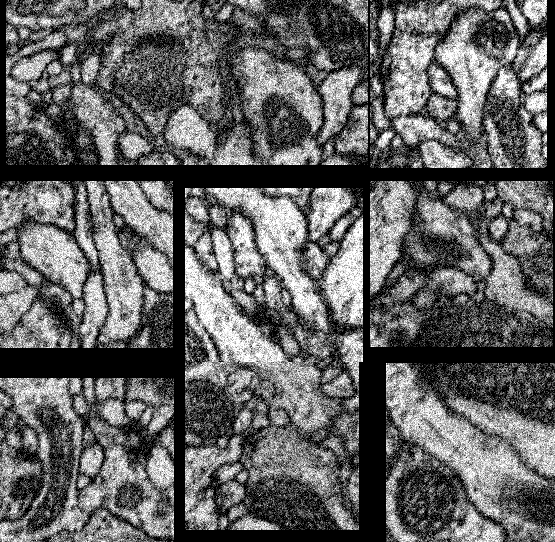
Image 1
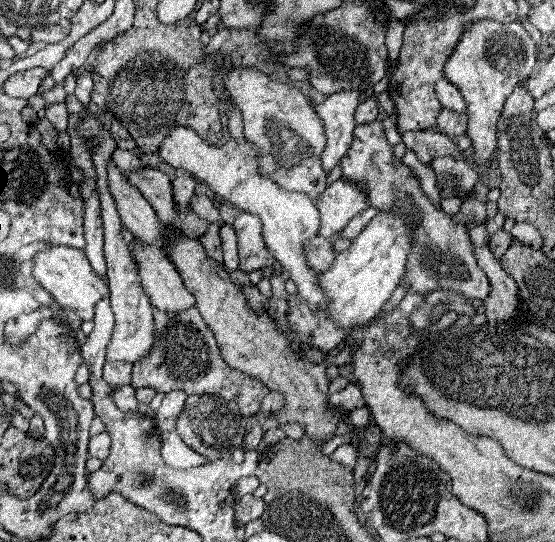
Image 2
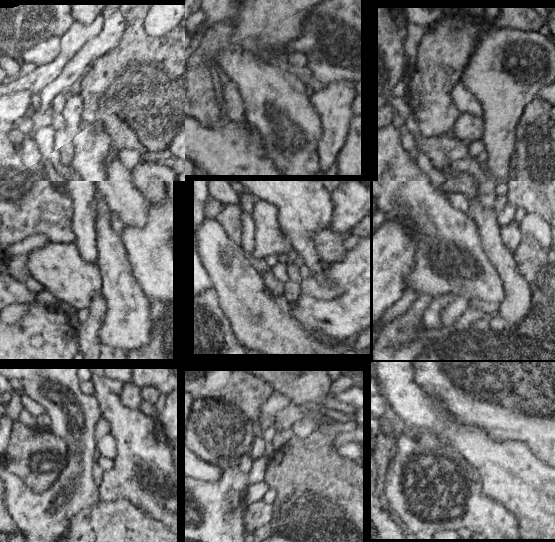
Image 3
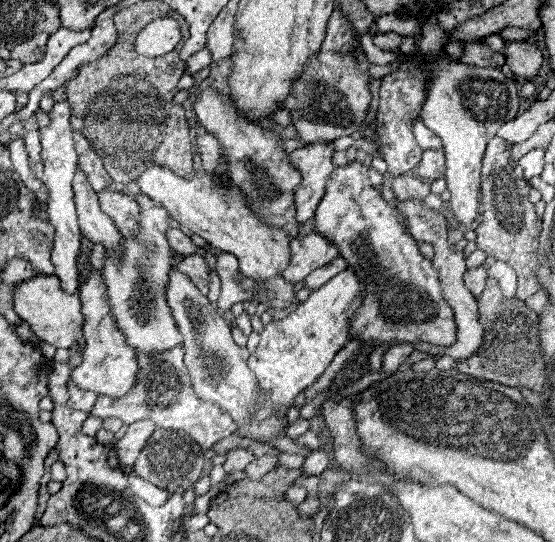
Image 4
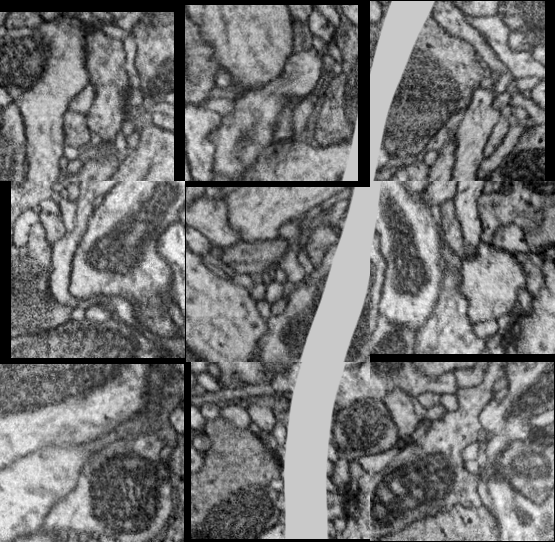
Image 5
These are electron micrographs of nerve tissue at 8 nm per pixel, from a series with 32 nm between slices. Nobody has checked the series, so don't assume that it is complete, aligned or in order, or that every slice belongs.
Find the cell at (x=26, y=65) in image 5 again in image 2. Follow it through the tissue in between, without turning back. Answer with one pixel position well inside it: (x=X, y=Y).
(x=493, y=57)

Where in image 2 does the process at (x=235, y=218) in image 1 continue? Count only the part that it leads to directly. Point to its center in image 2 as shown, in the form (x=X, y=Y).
(x=253, y=255)

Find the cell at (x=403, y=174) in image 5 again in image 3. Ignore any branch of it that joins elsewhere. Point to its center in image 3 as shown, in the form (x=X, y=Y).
(x=162, y=180)

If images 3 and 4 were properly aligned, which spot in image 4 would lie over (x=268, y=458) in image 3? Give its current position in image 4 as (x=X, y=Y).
(x=213, y=492)

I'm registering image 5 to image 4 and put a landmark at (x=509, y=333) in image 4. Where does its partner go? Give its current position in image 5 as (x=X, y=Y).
(x=20, y=280)

